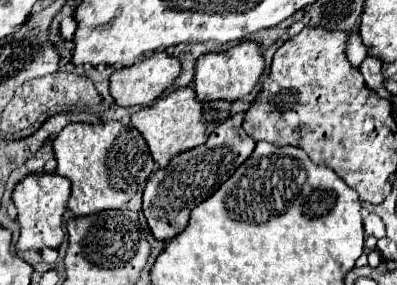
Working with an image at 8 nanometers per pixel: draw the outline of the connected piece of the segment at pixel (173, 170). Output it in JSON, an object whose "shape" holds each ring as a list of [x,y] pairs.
{"shape":[[[235,114],[235,116],[227,118],[221,126],[217,126],[217,130],[213,130],[213,134],[209,136],[209,140],[203,146],[197,146],[193,150],[177,154],[165,170],[157,170],[155,174],[151,174],[151,178],[145,186],[145,192],[143,192],[143,214],[145,214],[147,224],[157,240],[169,240],[169,238],[177,236],[187,226],[189,212],[199,202],[207,200],[251,156],[251,152],[255,148],[255,140],[249,134],[245,134],[241,122],[243,122],[243,114]]]}

